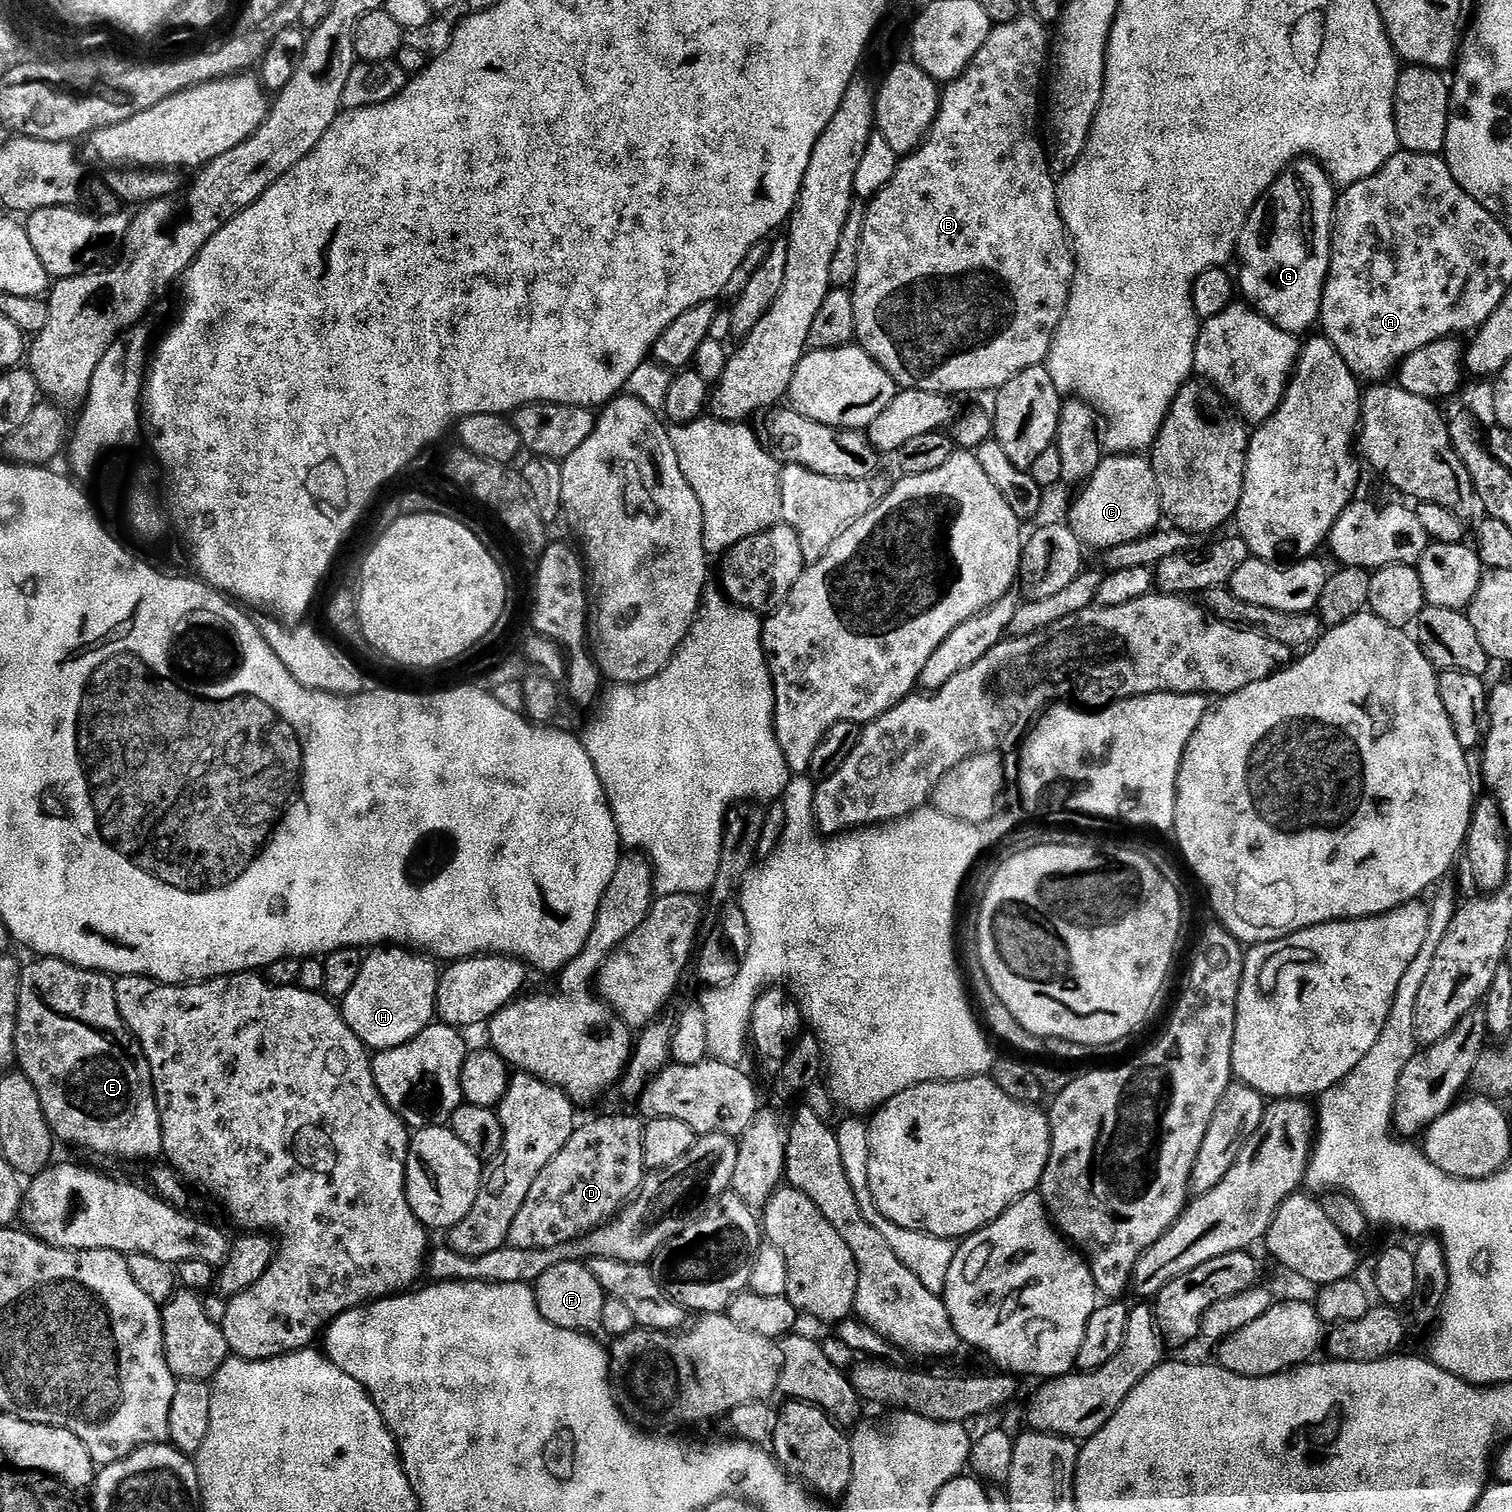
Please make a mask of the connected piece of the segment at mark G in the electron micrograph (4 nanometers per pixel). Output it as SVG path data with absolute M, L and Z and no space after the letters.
M1297 158L1292 161L1290 170L1280 173L1269 188L1261 196L1260 201L1252 207L1252 212L1248 216L1248 221L1244 223L1244 228L1240 231L1240 243L1238 245L1238 260L1240 256L1240 280L1238 276L1238 292L1245 301L1256 311L1263 314L1274 326L1293 334L1307 333L1311 324L1315 325L1320 319L1320 307L1322 306L1322 294L1324 293L1324 283L1328 277L1328 267L1330 266L1330 254L1332 253L1332 213L1336 210L1336 198L1338 192L1334 187L1328 172L1315 158Z

